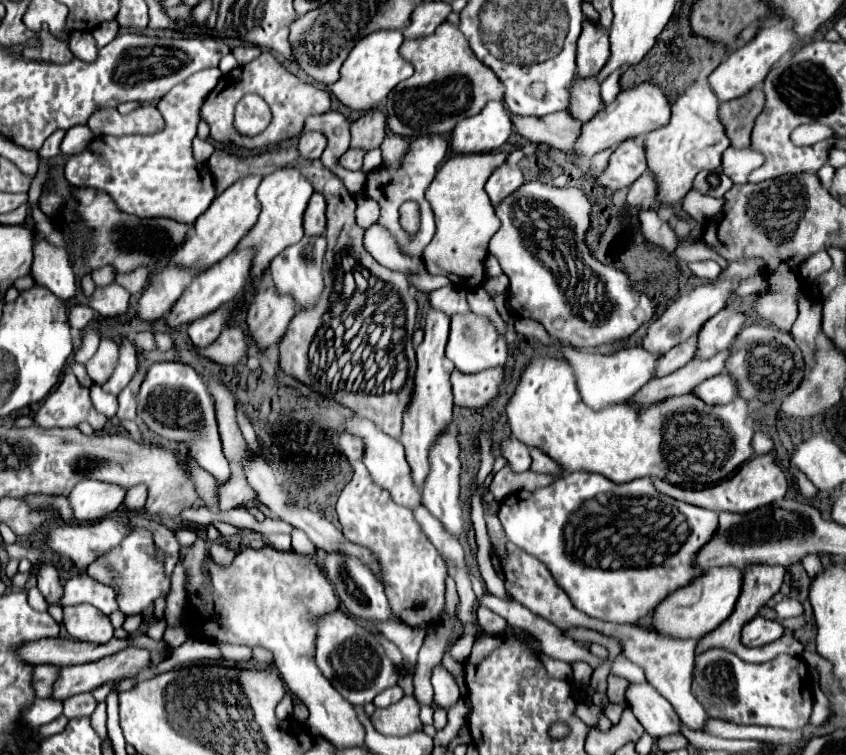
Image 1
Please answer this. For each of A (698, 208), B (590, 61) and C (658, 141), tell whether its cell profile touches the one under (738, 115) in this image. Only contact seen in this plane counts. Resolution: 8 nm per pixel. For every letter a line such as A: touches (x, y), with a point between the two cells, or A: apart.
A: apart
B: apart
C: touches (723, 125)

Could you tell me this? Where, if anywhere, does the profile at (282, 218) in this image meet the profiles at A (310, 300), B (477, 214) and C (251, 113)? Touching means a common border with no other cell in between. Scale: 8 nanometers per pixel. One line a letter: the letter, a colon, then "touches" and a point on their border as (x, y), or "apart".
A: touches (281, 252)
B: apart
C: apart

